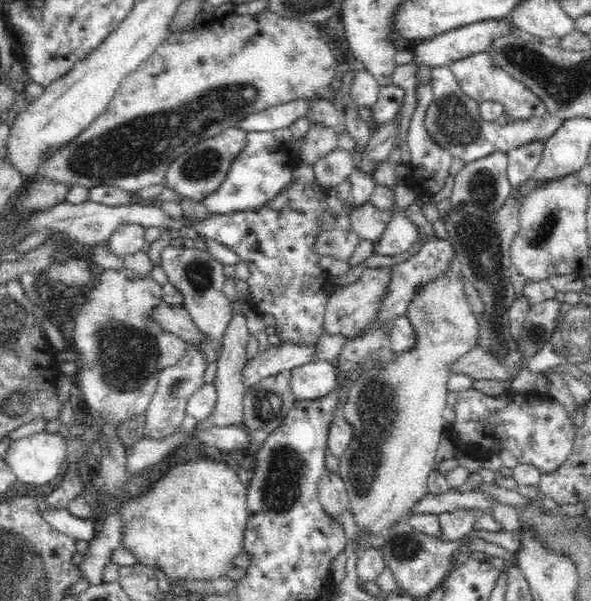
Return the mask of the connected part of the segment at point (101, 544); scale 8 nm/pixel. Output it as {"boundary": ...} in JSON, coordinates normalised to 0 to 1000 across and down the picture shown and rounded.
{"boundary":[[[186,855],[176,860],[171,884],[149,902],[147,920],[140,922],[140,935],[134,937],[137,962],[147,965],[151,973],[164,973],[173,968],[173,958],[179,940],[184,937],[188,920],[208,908],[208,860],[201,855]]]}

